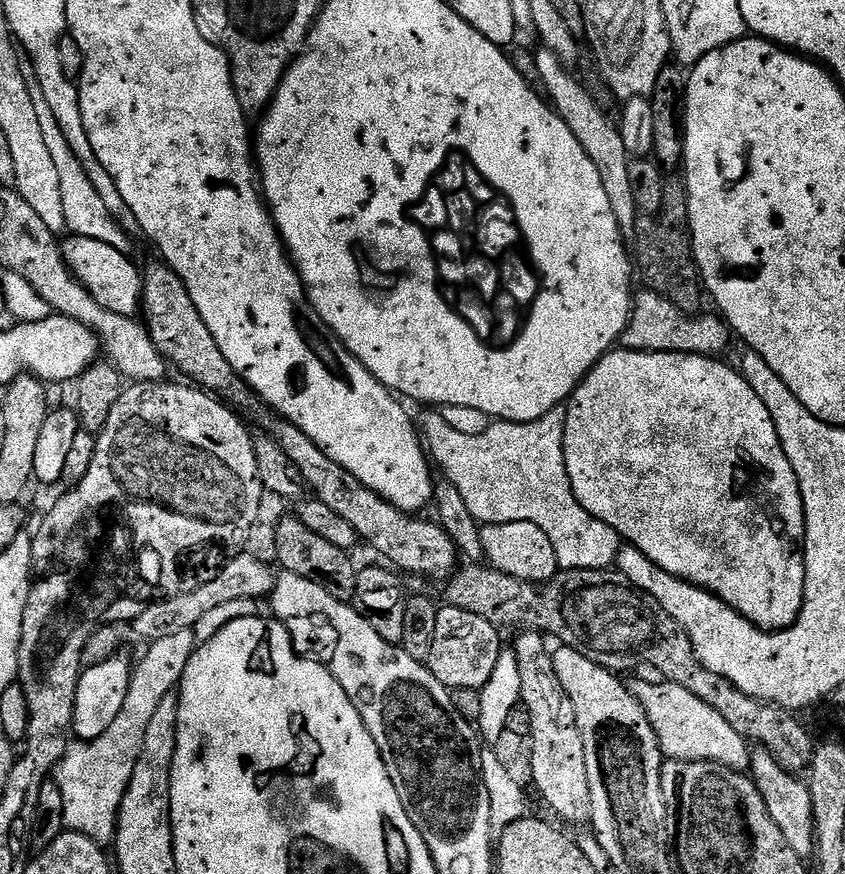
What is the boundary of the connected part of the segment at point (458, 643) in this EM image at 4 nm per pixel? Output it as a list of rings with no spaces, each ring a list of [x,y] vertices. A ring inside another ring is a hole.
[[[441,607],[434,633],[434,650],[430,650],[426,667],[432,671],[434,678],[438,678],[438,682],[442,682],[449,690],[482,689],[486,682],[490,682],[490,674],[494,674],[494,666],[502,651],[500,632],[497,625],[486,622],[486,618],[478,614],[470,614],[470,610]]]

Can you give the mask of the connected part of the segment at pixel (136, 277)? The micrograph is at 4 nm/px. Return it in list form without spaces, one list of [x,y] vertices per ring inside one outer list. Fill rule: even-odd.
[[[69,235],[62,244],[64,261],[69,270],[86,286],[90,298],[111,312],[136,314],[141,311],[144,295],[144,282],[141,269],[132,265],[132,256],[122,254],[122,250],[114,250],[114,246],[106,246],[106,242],[98,242],[94,238],[82,238]]]

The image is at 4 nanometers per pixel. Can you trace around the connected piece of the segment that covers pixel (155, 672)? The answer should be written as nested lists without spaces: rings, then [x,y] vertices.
[[[191,628],[151,641],[145,647],[148,649],[140,664],[138,660],[135,665],[126,702],[118,718],[106,726],[106,734],[91,742],[69,743],[54,769],[54,782],[62,790],[64,827],[67,831],[81,832],[101,846],[115,841],[116,815],[120,812],[120,803],[140,757],[146,726],[150,726],[150,718],[154,718],[162,698],[173,695],[197,647],[198,641]]]

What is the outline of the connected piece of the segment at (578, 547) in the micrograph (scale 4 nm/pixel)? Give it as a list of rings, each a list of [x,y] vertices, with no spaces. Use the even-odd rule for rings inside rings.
[[[563,407],[551,408],[542,418],[525,424],[511,424],[509,420],[492,422],[485,433],[477,435],[462,434],[446,422],[440,410],[424,410],[418,416],[418,428],[423,443],[434,461],[435,467],[442,471],[443,479],[449,480],[462,494],[470,514],[481,525],[505,524],[506,522],[534,522],[545,532],[546,538],[554,545],[561,569],[581,568],[582,570],[611,569],[620,552],[622,541],[613,528],[594,518],[578,502],[570,486],[570,474],[566,470],[564,457],[564,431],[566,430],[566,411]]]

